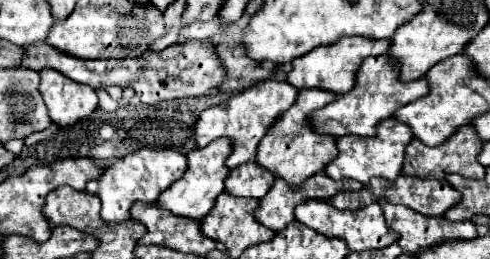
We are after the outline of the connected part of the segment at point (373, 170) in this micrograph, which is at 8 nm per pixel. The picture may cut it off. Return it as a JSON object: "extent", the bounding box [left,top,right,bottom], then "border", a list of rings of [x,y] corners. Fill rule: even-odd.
{"extent":[323,119,413,185],"border":[[[383,119],[377,125],[375,137],[357,137],[357,135],[345,135],[343,139],[337,139],[337,157],[323,169],[325,175],[329,175],[333,181],[341,181],[343,177],[357,179],[363,185],[369,183],[371,177],[385,177],[395,179],[401,175],[401,163],[405,155],[407,143],[413,139],[411,129],[405,123],[399,123],[395,119]]]}

